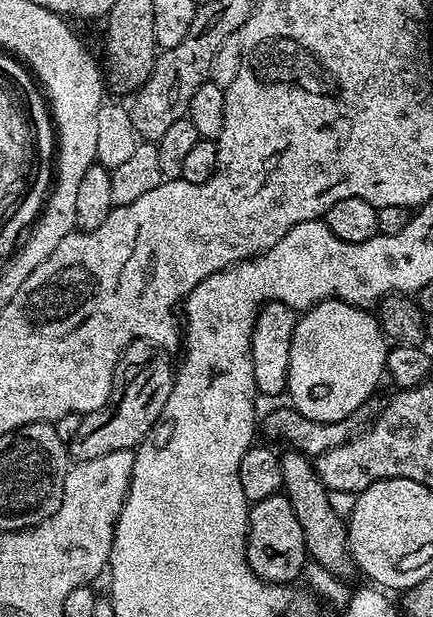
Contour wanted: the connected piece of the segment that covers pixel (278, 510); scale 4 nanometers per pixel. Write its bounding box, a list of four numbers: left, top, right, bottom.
[246,492,308,584]

